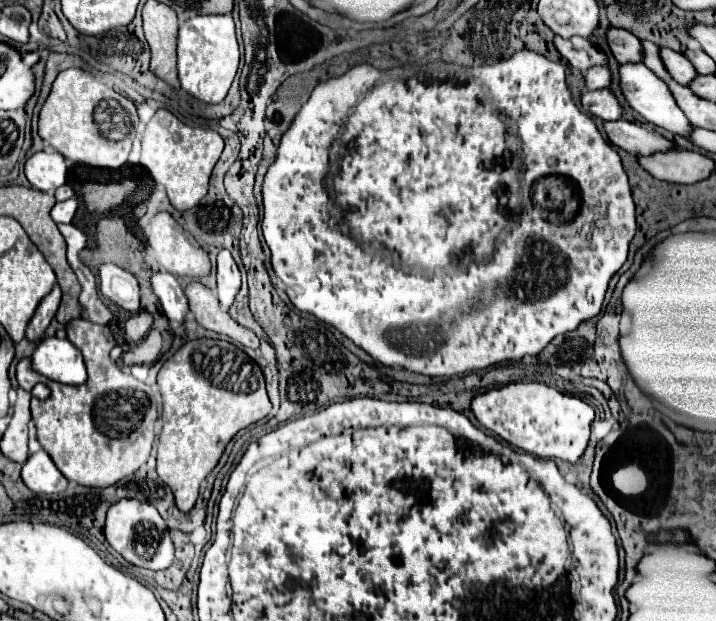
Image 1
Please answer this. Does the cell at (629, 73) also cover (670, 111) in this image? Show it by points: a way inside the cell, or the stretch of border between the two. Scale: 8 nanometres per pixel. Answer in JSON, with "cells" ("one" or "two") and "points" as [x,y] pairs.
{"cells":"one","points":[[650,93]]}

